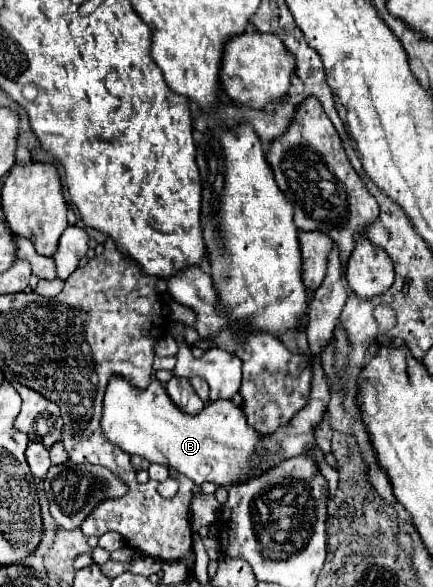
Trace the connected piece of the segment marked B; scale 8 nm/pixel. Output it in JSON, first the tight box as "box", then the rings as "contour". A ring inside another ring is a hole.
{"box":[101,376,271,486],"contour":[[[111,376],[103,398],[101,430],[105,438],[123,452],[141,456],[151,464],[173,468],[191,478],[197,486],[203,482],[213,482],[217,486],[241,484],[271,470],[271,466],[261,468],[263,456],[257,452],[257,444],[261,444],[265,436],[249,426],[239,406],[231,400],[215,400],[199,414],[185,414],[171,402],[165,386],[157,378],[143,390],[123,376]]]}

